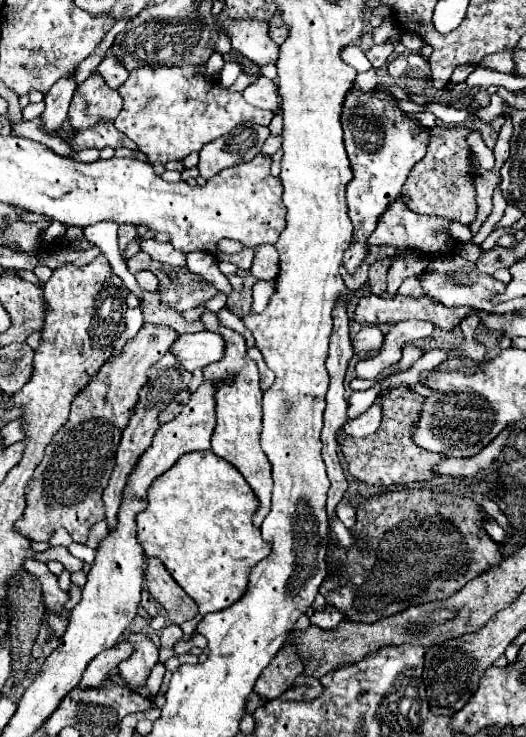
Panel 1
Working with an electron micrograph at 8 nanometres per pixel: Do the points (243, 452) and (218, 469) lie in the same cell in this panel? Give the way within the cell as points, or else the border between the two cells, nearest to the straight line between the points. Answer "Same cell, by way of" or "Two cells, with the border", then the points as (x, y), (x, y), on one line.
Two cells, with the border (210, 449), (241, 472), (258, 500), (259, 507), (256, 510)

